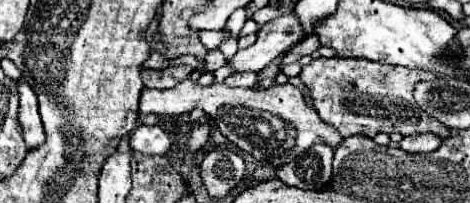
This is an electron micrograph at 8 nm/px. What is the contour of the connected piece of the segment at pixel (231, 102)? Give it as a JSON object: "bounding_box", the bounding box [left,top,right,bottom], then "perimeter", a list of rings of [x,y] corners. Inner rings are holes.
{"bounding_box":[139,77,343,167],"perimeter":[[[189,77],[185,81],[179,81],[171,89],[143,89],[139,109],[141,113],[155,113],[155,115],[187,115],[195,107],[203,109],[211,119],[217,121],[217,127],[225,137],[237,145],[241,151],[253,155],[261,163],[269,163],[275,167],[281,167],[293,157],[297,157],[301,151],[325,143],[333,149],[343,141],[341,133],[337,133],[331,125],[323,123],[315,109],[311,109],[301,89],[287,85],[273,85],[265,91],[251,91],[251,89],[239,89],[229,87],[225,83],[215,83],[209,87],[201,87],[199,83],[193,83]]]}

